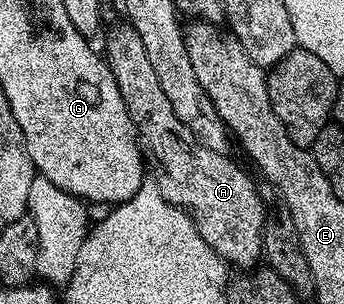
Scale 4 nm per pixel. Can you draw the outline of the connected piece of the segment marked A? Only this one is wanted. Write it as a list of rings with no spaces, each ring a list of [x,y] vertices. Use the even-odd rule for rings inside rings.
[[[123,26],[114,28],[108,35],[108,55],[106,51],[106,62],[114,73],[114,81],[118,81],[118,89],[122,93],[122,101],[126,101],[126,109],[136,126],[136,138],[140,141],[140,150],[144,156],[144,161],[151,178],[158,185],[162,197],[166,197],[166,201],[170,201],[175,207],[182,208],[191,217],[192,224],[198,229],[202,241],[206,241],[206,245],[210,245],[210,249],[214,249],[214,253],[218,253],[225,263],[231,265],[233,268],[240,267],[236,269],[255,268],[257,266],[255,263],[258,261],[261,262],[264,254],[264,216],[266,214],[266,202],[264,203],[263,197],[260,196],[260,191],[256,188],[255,181],[232,160],[232,157],[203,147],[190,133],[190,129],[186,129],[186,125],[182,125],[182,121],[178,121],[178,117],[174,117],[174,109],[170,109],[170,101],[166,101],[166,93],[162,93],[162,84],[158,81],[154,68],[150,66],[150,61],[146,57],[146,49],[142,49],[142,37],[138,37],[138,33],[132,26]]]

